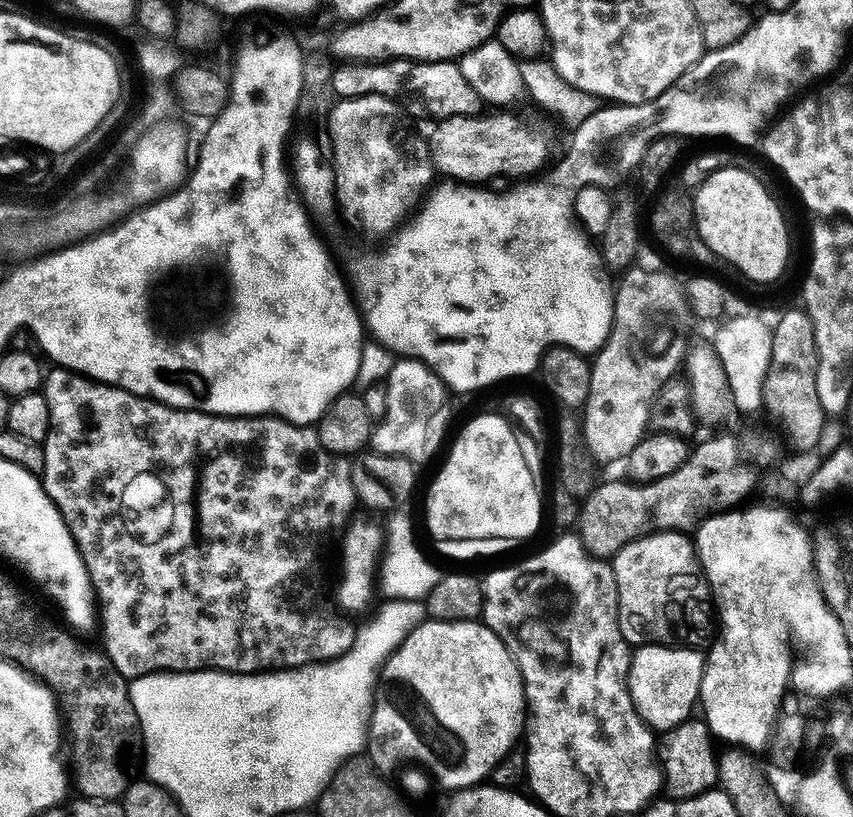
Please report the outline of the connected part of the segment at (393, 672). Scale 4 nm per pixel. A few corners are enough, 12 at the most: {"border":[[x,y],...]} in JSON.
{"border":[[425,620],[381,668],[368,760],[457,790],[517,747],[524,681],[483,622]]}

